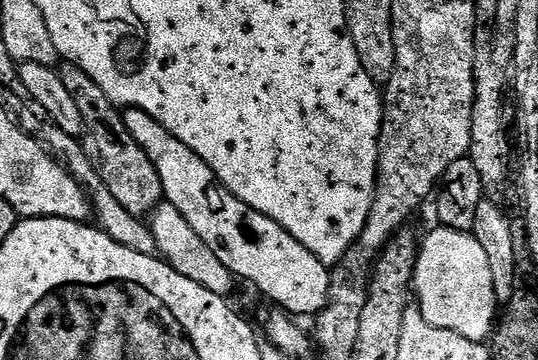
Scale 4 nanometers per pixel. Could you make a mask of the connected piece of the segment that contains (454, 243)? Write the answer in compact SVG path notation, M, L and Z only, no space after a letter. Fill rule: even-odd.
M440 226L434 229L419 244L417 269L413 271L416 307L431 326L455 330L471 342L485 344L499 319L499 303L487 255L472 232L456 232Z

